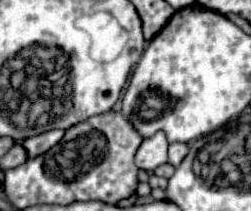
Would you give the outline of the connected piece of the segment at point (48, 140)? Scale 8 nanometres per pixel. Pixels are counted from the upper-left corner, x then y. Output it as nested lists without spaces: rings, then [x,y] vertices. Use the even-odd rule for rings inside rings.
[[[50,130],[50,132],[44,132],[40,136],[34,136],[34,138],[28,138],[22,142],[22,148],[28,152],[28,158],[36,158],[44,152],[48,152],[54,144],[58,144],[64,136],[64,130]]]

